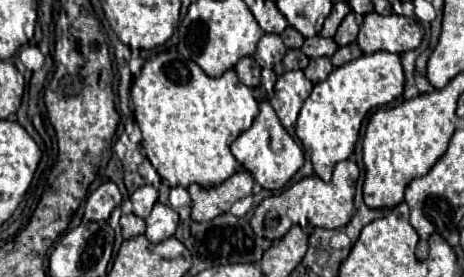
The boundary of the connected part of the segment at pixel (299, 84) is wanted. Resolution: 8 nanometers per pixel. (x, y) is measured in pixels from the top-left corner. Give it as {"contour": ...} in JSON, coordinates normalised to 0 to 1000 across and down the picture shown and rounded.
{"contour":[[[649,253],[614,260],[593,296],[593,347],[584,354],[584,383],[593,390],[606,448],[631,491],[636,484],[636,433],[644,419],[649,375],[670,339],[675,303],[657,282]]]}

